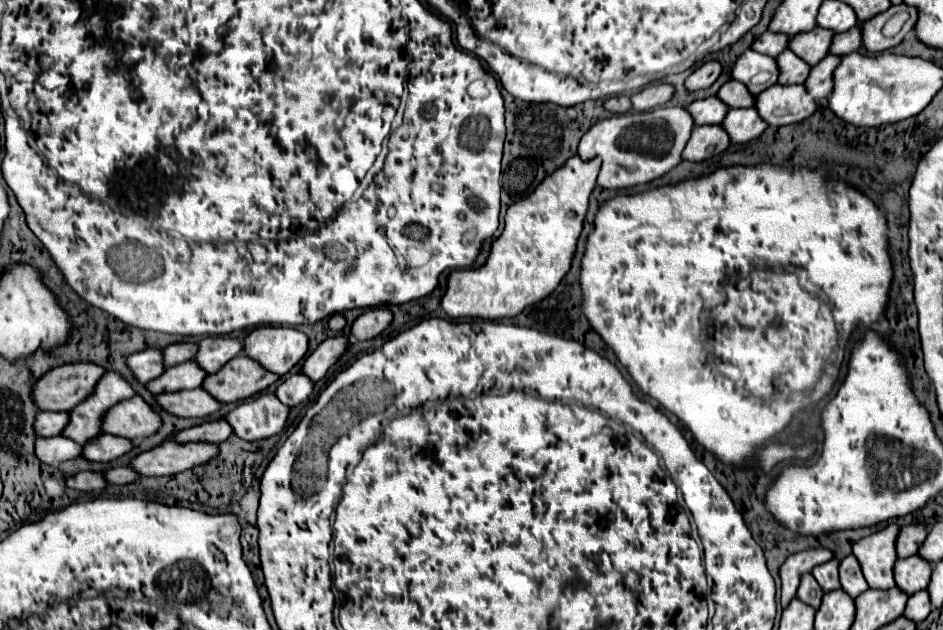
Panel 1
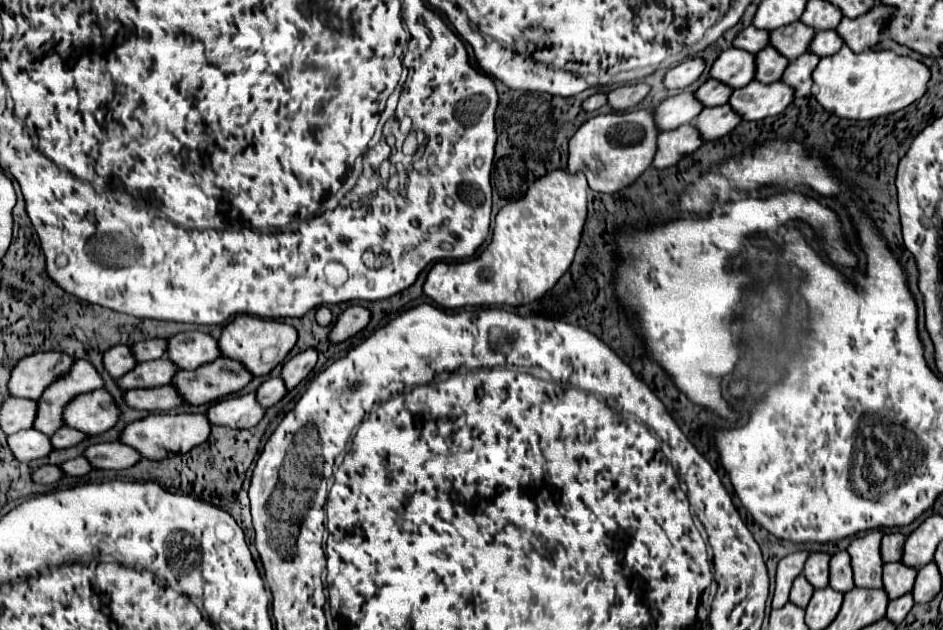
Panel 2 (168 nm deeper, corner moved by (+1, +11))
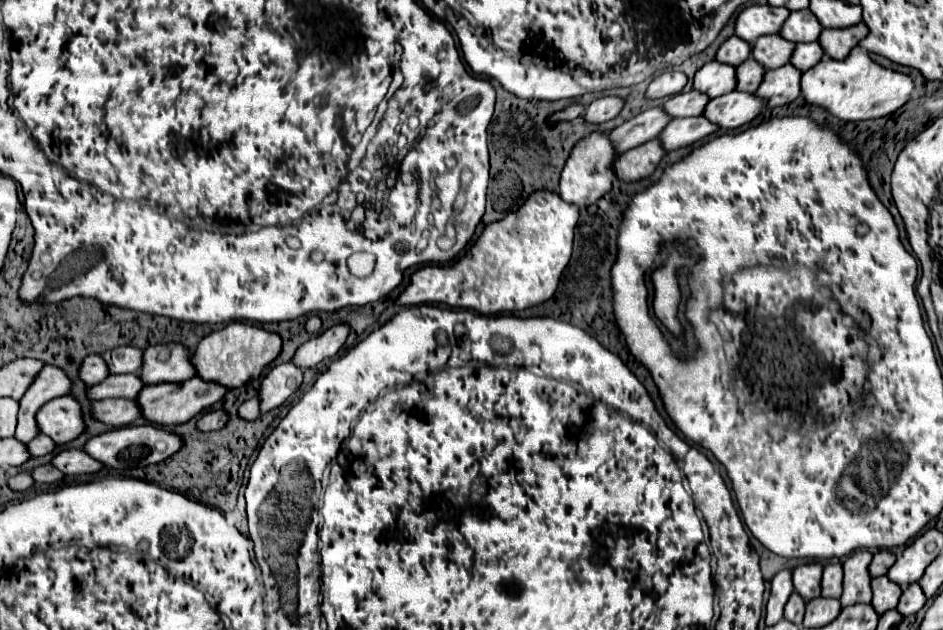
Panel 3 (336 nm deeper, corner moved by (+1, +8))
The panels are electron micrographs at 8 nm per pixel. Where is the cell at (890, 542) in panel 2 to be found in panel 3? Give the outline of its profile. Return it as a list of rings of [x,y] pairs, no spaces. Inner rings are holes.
[[[884,550],[884,552],[874,552],[874,558],[872,558],[870,566],[868,566],[870,576],[872,576],[872,578],[884,576],[884,574],[890,570],[890,566],[894,564],[894,560],[896,560],[896,556],[894,556],[892,552],[888,552],[888,550]]]

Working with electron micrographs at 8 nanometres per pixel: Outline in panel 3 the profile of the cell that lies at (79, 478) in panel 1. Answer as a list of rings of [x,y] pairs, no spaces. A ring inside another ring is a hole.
[[[20,472],[20,474],[8,478],[8,486],[10,486],[10,490],[14,490],[14,492],[22,492],[22,490],[30,488],[32,484],[34,484],[34,482],[32,482],[32,476],[30,476],[28,472]]]

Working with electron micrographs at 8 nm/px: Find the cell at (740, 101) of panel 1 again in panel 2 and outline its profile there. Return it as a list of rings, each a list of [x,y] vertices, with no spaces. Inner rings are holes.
[[[708,79],[698,91],[696,97],[700,97],[700,101],[704,101],[706,107],[716,107],[716,105],[724,105],[728,103],[730,95],[732,95],[732,87],[716,81],[716,79]]]

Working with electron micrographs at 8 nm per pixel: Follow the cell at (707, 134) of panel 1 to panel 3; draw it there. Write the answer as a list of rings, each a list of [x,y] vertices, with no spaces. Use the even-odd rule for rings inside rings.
[[[650,140],[648,144],[642,144],[640,148],[634,148],[616,156],[614,160],[616,180],[636,182],[640,178],[650,176],[656,170],[662,156],[666,154],[658,144],[660,144],[658,140]]]

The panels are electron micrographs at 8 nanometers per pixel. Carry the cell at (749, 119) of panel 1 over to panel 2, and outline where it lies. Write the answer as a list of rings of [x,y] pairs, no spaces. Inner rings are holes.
[[[720,105],[720,107],[708,107],[700,117],[696,117],[694,125],[700,129],[702,137],[706,141],[710,139],[720,139],[734,131],[740,125],[742,117],[732,109],[732,105]]]

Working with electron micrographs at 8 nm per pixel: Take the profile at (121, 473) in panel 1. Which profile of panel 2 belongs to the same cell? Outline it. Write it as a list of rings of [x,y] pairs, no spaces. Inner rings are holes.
[[[84,457],[66,461],[66,463],[62,463],[60,467],[64,469],[66,475],[78,475],[78,477],[82,477],[82,475],[86,475],[86,473],[90,473],[90,471],[94,469],[92,463],[88,463],[88,459],[84,459]]]

